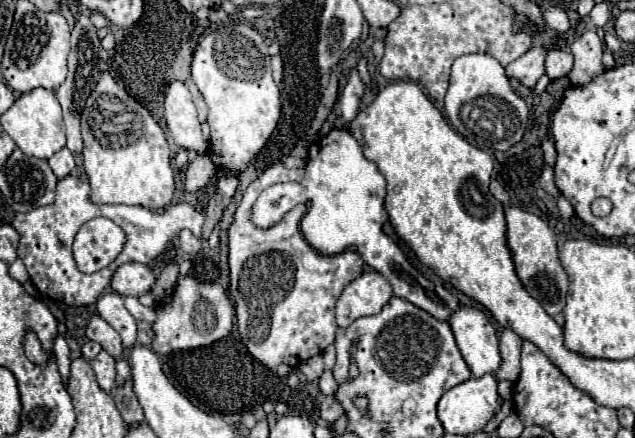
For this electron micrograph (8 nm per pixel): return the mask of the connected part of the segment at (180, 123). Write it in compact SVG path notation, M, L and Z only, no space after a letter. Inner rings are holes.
M172 82L166 90L164 100L164 118L166 128L174 142L182 148L194 148L198 154L206 152L208 144L202 138L200 122L196 118L196 106L184 82Z

